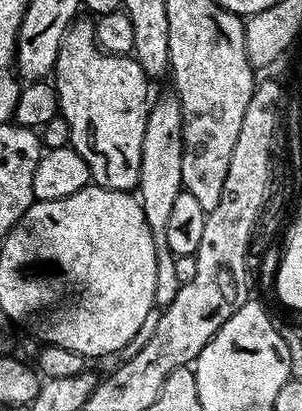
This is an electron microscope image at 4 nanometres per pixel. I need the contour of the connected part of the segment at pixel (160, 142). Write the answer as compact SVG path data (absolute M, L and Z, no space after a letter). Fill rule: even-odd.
M169 94L163 100L153 101L146 114L146 129L142 139L142 153L138 167L138 187L136 195L142 202L144 218L150 227L150 233L156 246L158 262L156 276L159 285L173 285L176 281L173 252L168 250L166 241L166 223L168 213L172 211L172 202L176 202L176 194L182 187L182 108L178 105L178 97Z

